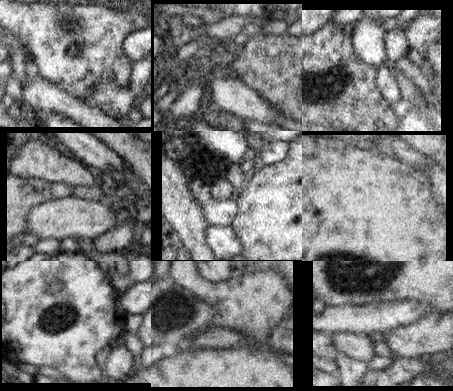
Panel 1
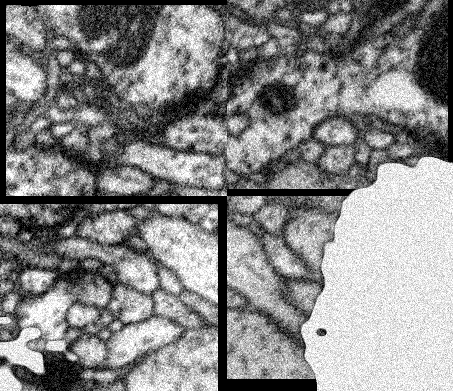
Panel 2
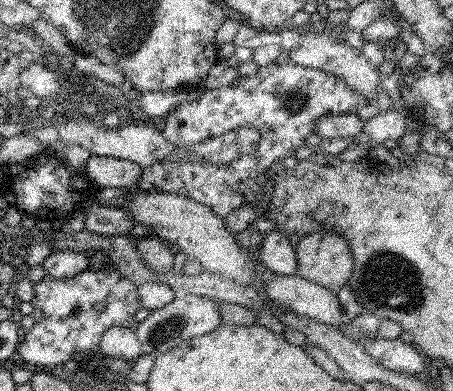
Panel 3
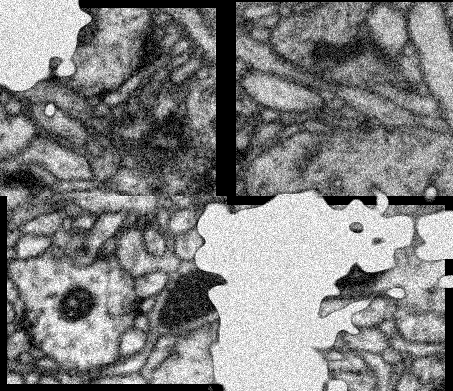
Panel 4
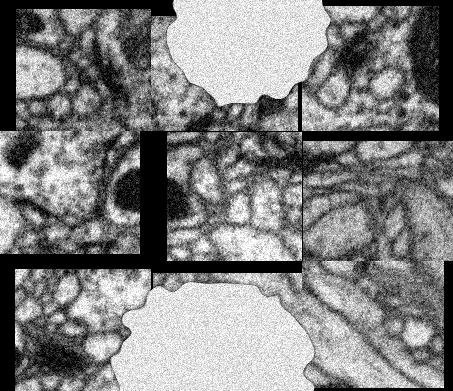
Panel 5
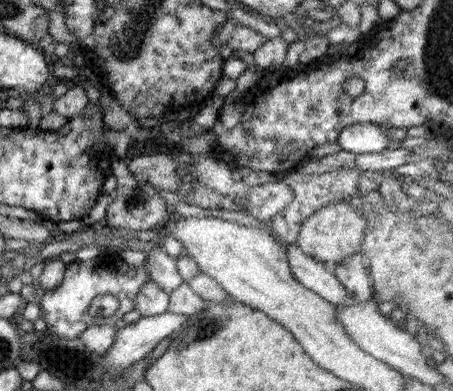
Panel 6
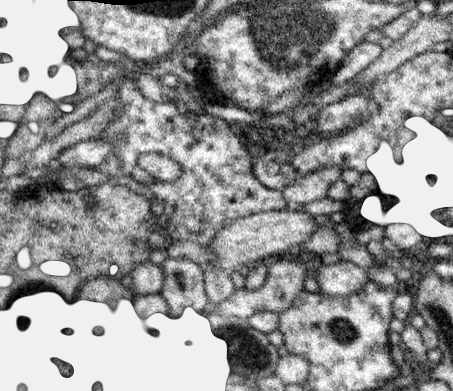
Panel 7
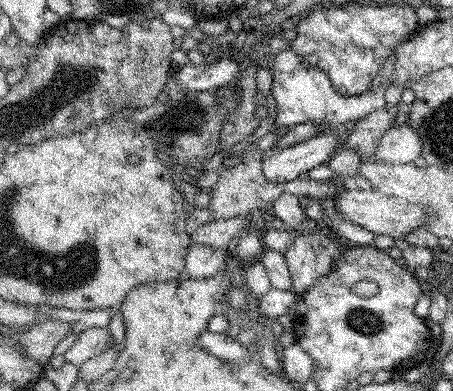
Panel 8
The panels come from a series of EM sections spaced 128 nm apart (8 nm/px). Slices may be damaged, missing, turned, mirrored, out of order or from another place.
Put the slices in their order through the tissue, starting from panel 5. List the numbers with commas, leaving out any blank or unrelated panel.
5, 6, 2, 3, 7, 4, 1, 8

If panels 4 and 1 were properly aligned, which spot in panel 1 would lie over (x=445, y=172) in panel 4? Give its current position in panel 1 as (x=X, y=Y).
(x=422, y=201)

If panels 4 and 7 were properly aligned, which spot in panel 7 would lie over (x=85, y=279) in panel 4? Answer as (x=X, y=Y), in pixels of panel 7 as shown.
(x=328, y=306)

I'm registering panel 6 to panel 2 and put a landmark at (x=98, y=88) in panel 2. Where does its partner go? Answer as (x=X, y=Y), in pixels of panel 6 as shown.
(x=101, y=81)

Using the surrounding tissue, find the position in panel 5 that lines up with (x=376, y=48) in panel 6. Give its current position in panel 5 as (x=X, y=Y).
(x=361, y=54)

